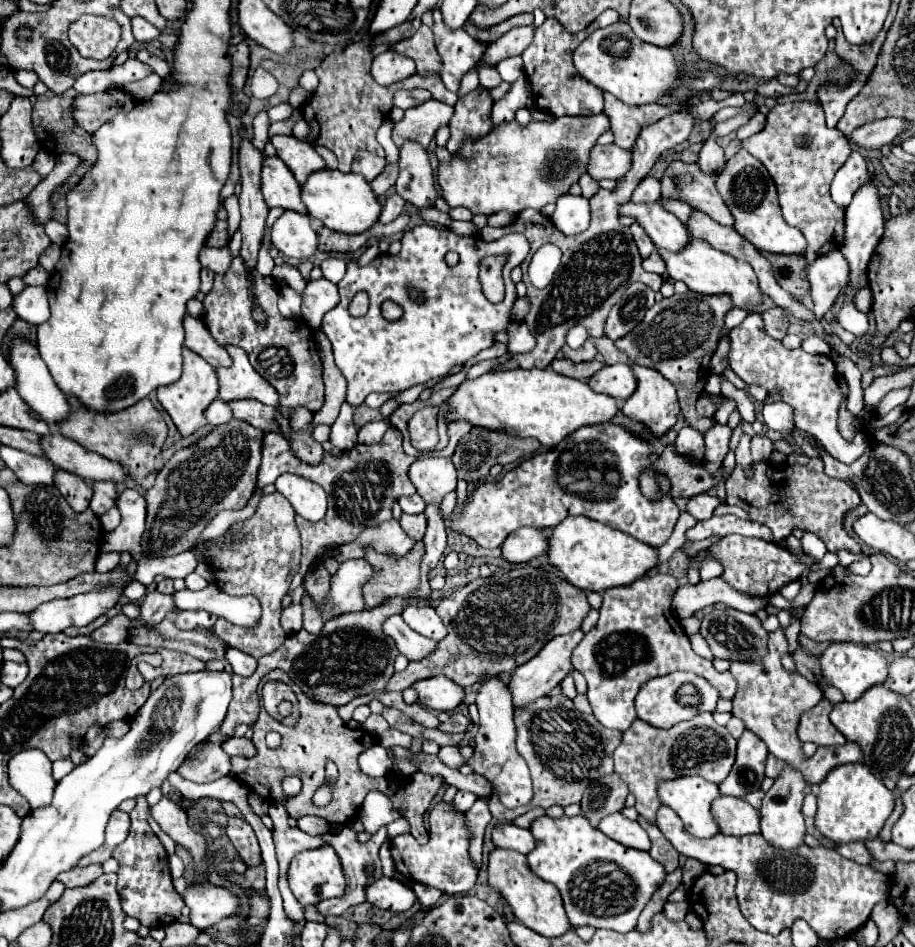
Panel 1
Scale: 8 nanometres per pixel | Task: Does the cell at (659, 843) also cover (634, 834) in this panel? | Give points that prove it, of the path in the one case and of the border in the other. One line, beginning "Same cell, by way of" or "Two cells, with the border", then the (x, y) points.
Two cells, with the border (637, 820), (637, 822), (644, 828), (644, 831), (646, 831), (646, 833), (648, 833), (649, 835), (651, 847), (648, 851)

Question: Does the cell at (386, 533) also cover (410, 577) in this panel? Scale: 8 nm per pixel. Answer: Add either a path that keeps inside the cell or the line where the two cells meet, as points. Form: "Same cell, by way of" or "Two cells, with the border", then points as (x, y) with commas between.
Two cells, with the border (401, 556), (407, 555), (416, 546), (416, 543), (418, 543), (418, 541)

